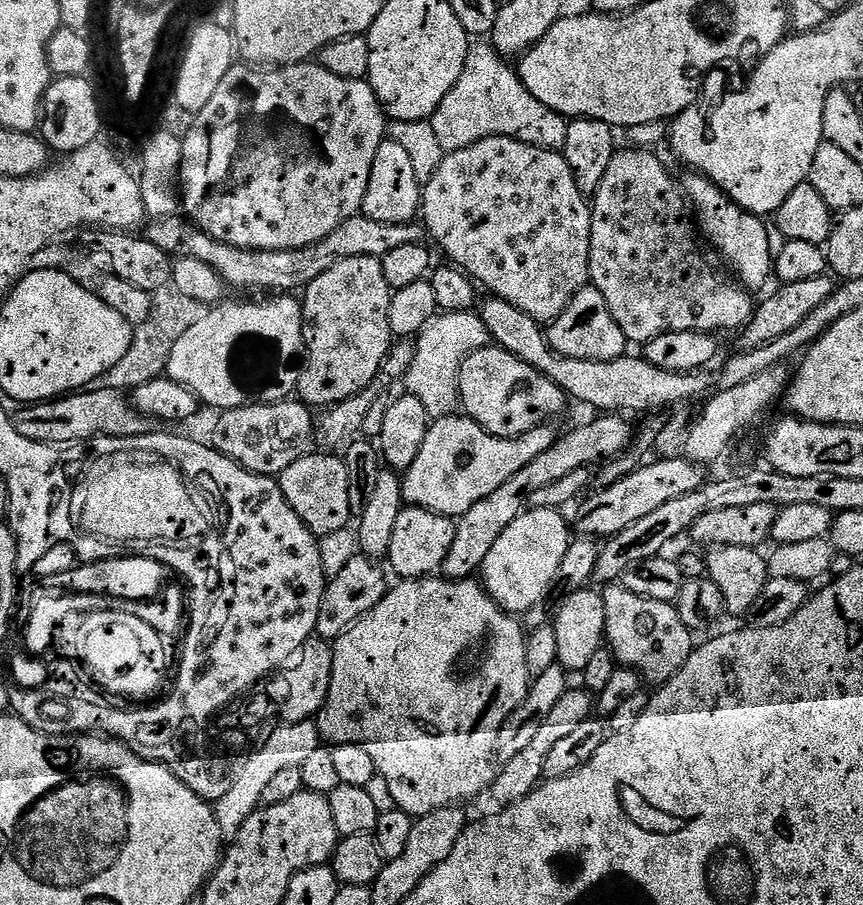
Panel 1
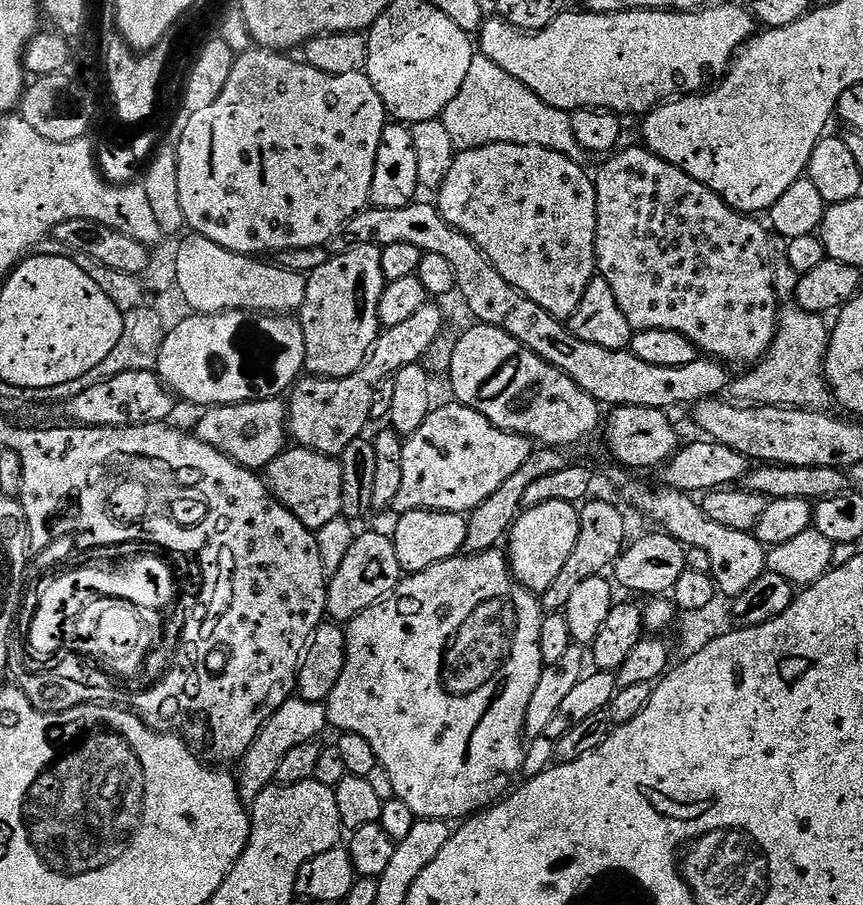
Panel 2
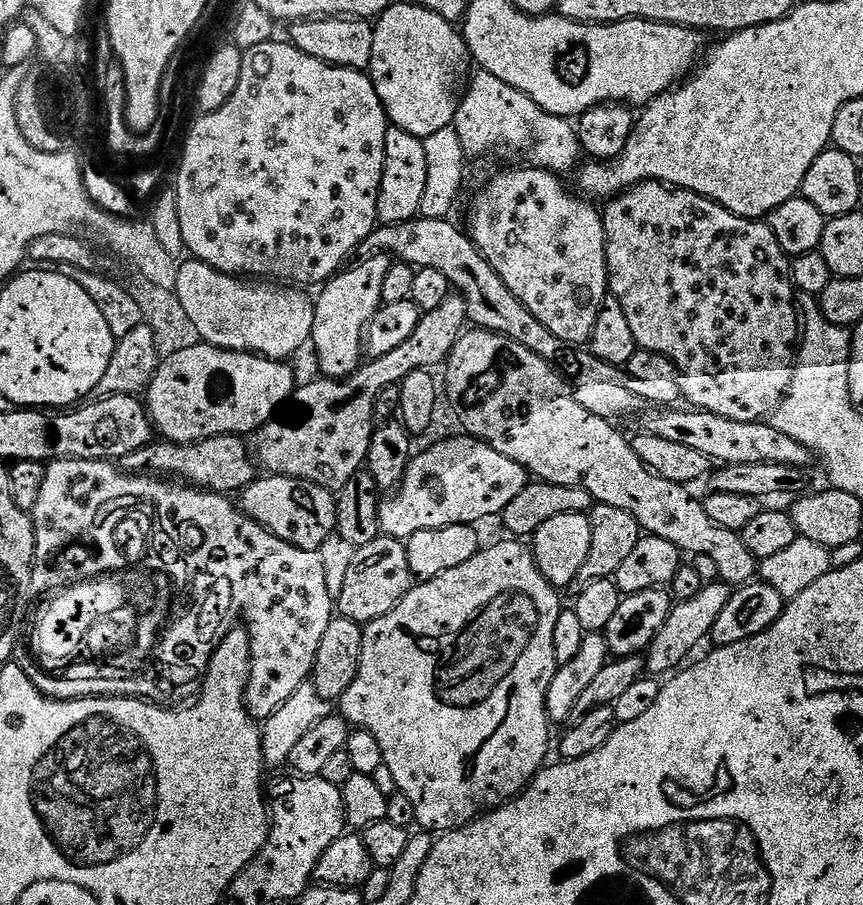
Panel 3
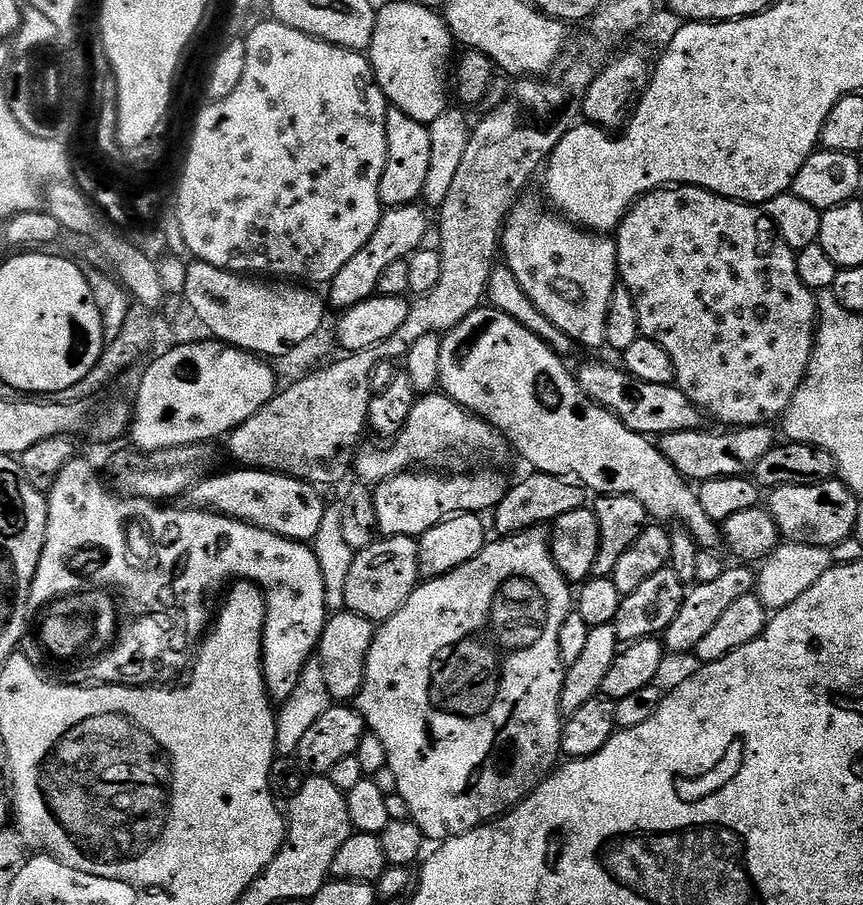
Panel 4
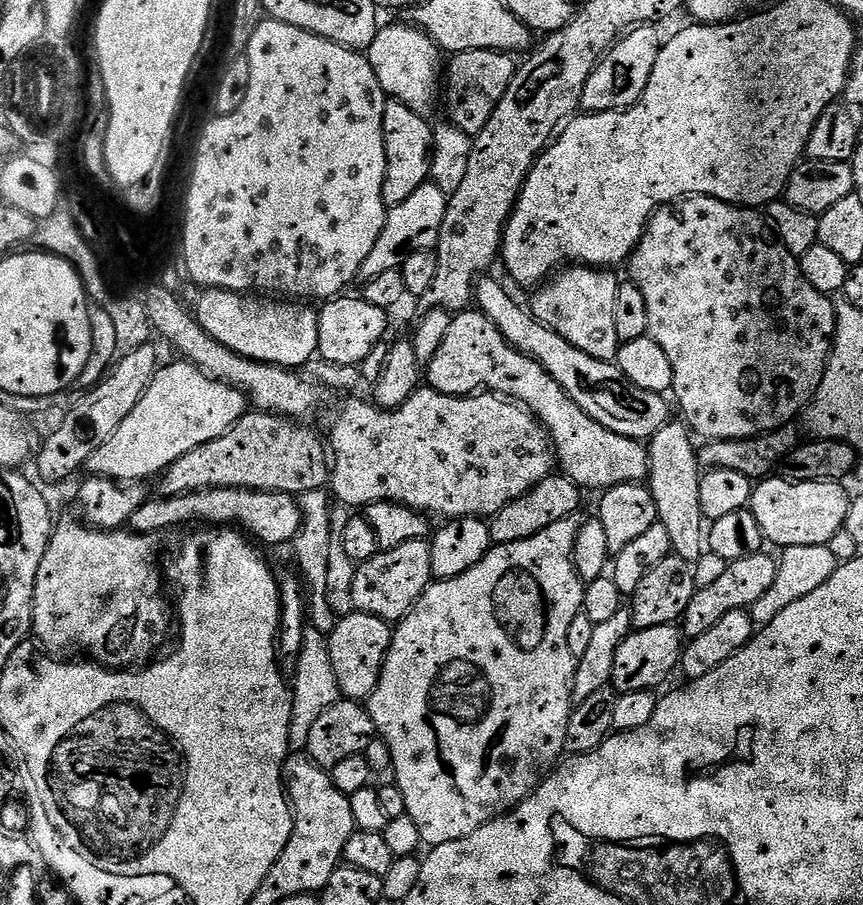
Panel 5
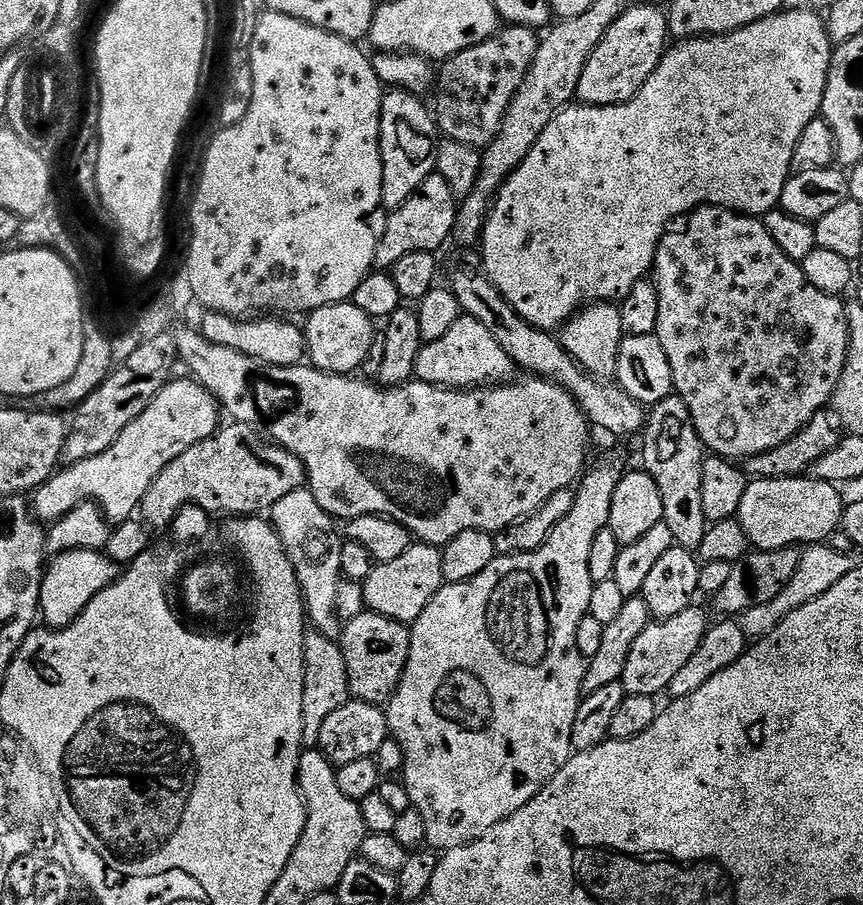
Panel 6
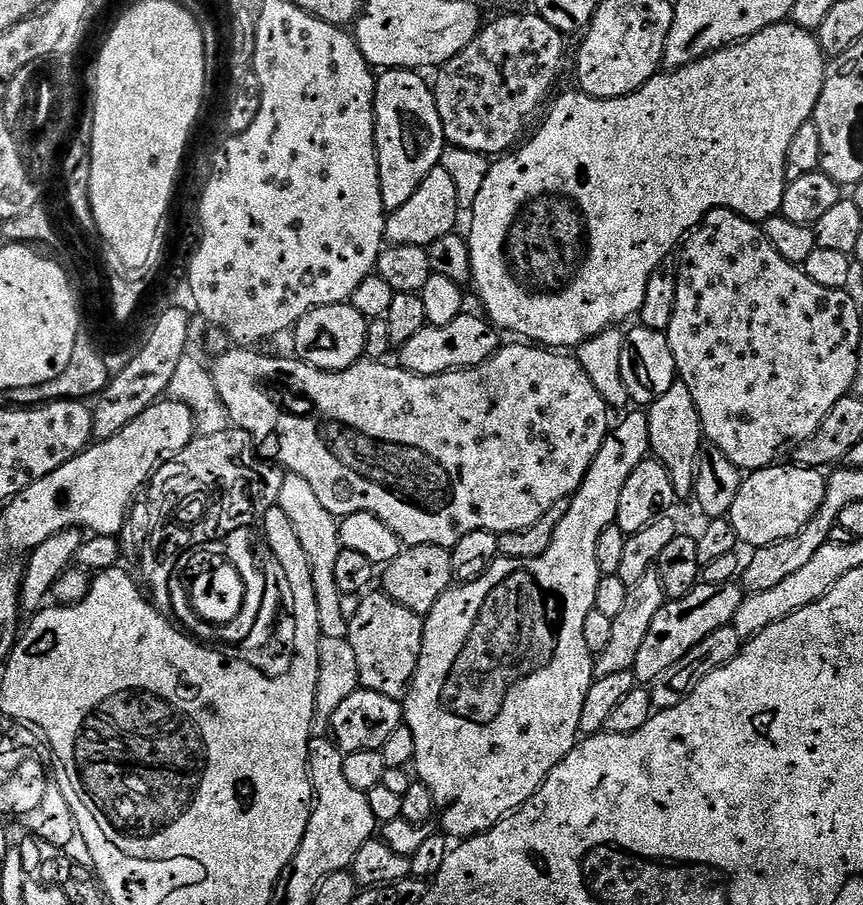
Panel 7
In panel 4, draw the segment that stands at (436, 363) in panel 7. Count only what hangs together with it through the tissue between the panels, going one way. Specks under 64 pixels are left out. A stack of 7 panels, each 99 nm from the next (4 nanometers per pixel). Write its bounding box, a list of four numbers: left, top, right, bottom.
[439,306,722,549]

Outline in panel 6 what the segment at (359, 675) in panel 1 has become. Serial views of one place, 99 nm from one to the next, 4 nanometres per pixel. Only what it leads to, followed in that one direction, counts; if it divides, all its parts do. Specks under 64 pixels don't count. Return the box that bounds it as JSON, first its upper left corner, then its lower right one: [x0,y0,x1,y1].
[386,460,626,850]

